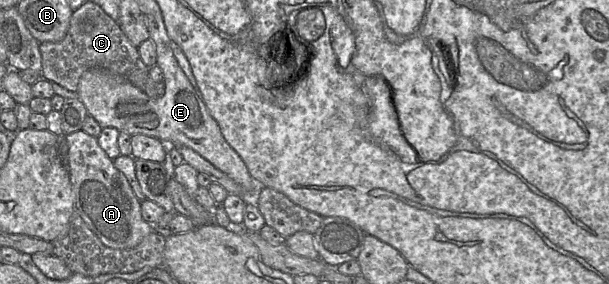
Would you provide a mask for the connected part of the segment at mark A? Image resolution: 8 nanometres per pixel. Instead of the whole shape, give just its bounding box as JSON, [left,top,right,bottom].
[64,130,154,249]

